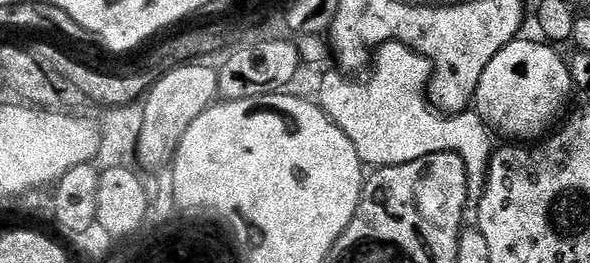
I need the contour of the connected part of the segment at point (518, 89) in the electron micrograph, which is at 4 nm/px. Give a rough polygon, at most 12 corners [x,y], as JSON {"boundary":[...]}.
{"boundary":[[516,38],[480,76],[475,112],[511,140],[540,139],[571,92],[568,63]]}

